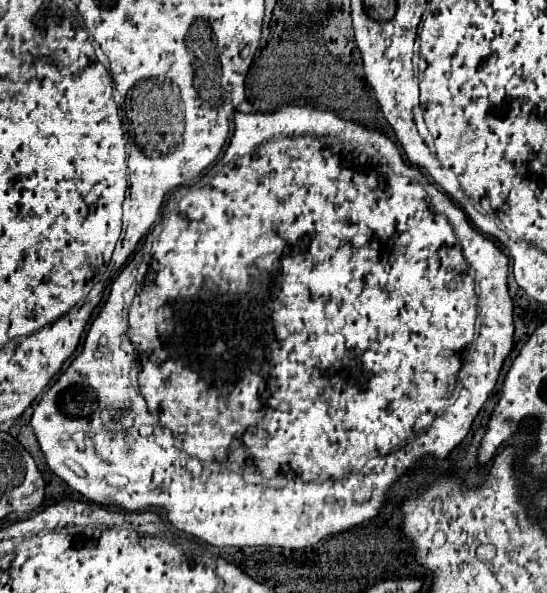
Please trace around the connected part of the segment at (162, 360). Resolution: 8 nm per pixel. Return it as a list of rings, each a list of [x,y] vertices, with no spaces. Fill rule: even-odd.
[[[287,105],[271,113],[235,113],[235,133],[225,155],[217,161],[217,167],[213,165],[195,185],[177,189],[171,194],[163,207],[161,221],[145,237],[145,245],[137,253],[135,261],[131,261],[113,281],[105,305],[91,323],[83,351],[73,359],[65,373],[47,387],[33,411],[31,427],[49,469],[85,499],[97,505],[117,505],[125,511],[143,511],[151,507],[163,509],[175,529],[213,547],[263,545],[299,551],[317,545],[327,535],[347,531],[377,517],[387,503],[389,489],[403,475],[419,469],[423,457],[443,461],[465,439],[475,415],[493,391],[503,361],[513,347],[513,301],[507,289],[509,261],[505,253],[489,237],[473,229],[463,209],[459,209],[445,193],[437,191],[417,167],[403,161],[399,147],[389,137],[315,107]],[[135,261],[139,261],[137,277],[133,273],[137,267]],[[135,281],[137,293],[127,315],[123,293]],[[125,352],[135,353],[139,391],[131,383],[133,357]],[[457,391],[459,401],[455,399],[451,405],[449,399]],[[143,425],[149,425],[153,433],[141,435],[139,431]]]

